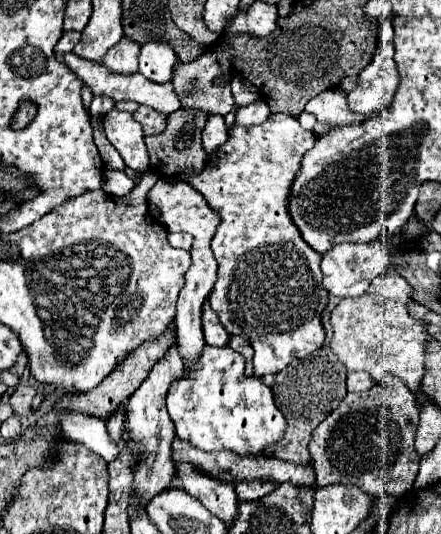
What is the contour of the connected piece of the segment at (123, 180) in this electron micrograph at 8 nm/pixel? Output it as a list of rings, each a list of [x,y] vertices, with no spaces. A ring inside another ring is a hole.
[[[105,168],[105,172],[103,172],[103,190],[105,192],[117,194],[117,196],[125,196],[133,188],[135,188],[135,182],[125,172],[117,172],[117,170]]]

